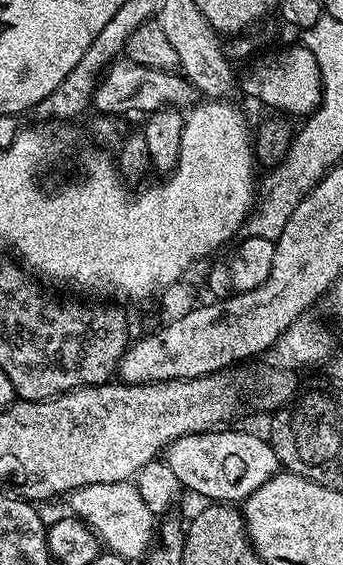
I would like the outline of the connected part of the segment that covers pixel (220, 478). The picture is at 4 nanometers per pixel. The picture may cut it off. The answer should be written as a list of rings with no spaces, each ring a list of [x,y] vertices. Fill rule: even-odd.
[[[210,430],[208,432],[192,432],[186,436],[181,436],[177,440],[171,441],[164,449],[163,459],[167,466],[171,466],[171,470],[175,470],[175,478],[179,478],[182,489],[194,492],[197,496],[206,496],[204,499],[209,502],[244,502],[249,495],[255,490],[259,490],[259,486],[263,486],[265,482],[270,480],[272,476],[278,472],[279,465],[277,463],[277,455],[275,450],[269,444],[268,439],[264,435],[256,436],[253,432],[225,432],[229,430]]]

